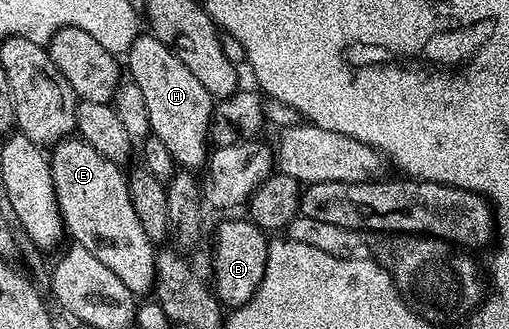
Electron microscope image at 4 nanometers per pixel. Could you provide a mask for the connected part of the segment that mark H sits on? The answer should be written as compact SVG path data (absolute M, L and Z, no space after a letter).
M140 34L126 53L126 72L131 83L142 90L142 99L146 102L146 114L150 114L151 135L157 136L165 144L166 150L176 159L177 165L184 170L200 170L205 167L210 155L210 129L212 126L212 109L214 97L178 62L178 58L158 38L151 34Z

